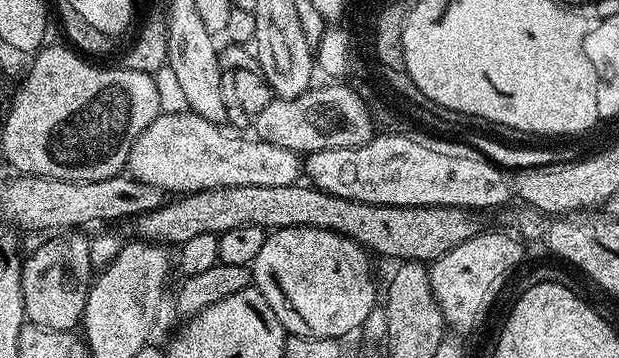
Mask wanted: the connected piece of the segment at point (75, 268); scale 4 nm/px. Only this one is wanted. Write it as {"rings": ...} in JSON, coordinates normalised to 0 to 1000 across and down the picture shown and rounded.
{"rings":[[[129,645],[92,648],[79,659],[84,662],[79,673],[68,676],[47,718],[37,721],[32,746],[32,788],[36,791],[36,846],[44,905],[108,930],[121,922],[134,899],[142,807],[152,782],[152,746],[145,735],[144,665],[134,662],[132,654],[134,648]]]}

